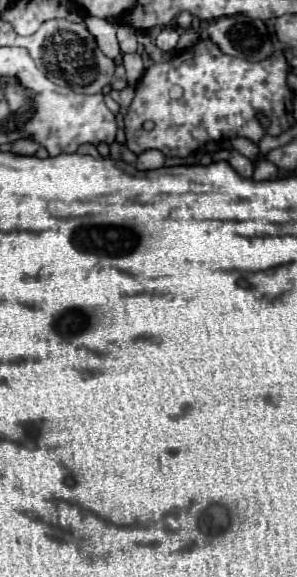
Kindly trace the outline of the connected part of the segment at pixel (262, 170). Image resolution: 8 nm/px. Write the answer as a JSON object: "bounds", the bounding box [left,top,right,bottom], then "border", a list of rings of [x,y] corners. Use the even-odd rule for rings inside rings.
{"bounds":[252,160,278,180],"border":[[[260,160],[256,164],[256,170],[254,170],[252,178],[254,180],[274,180],[274,178],[278,178],[278,168],[268,160]]]}

